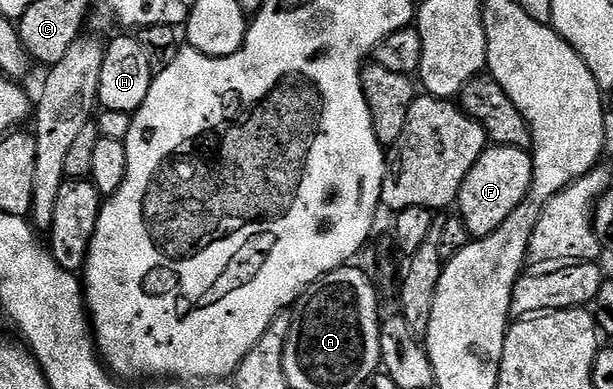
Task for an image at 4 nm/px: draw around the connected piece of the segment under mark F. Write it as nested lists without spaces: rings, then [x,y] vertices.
[[[506,144],[486,147],[479,162],[471,166],[467,178],[463,178],[463,186],[457,195],[455,205],[459,217],[465,224],[470,237],[490,236],[527,198],[531,190],[533,177],[533,157],[529,152],[512,148]]]

